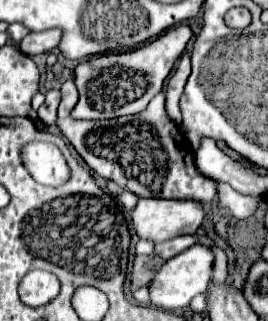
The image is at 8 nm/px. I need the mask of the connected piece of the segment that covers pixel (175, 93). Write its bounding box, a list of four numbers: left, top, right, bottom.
[165,49,191,125]

